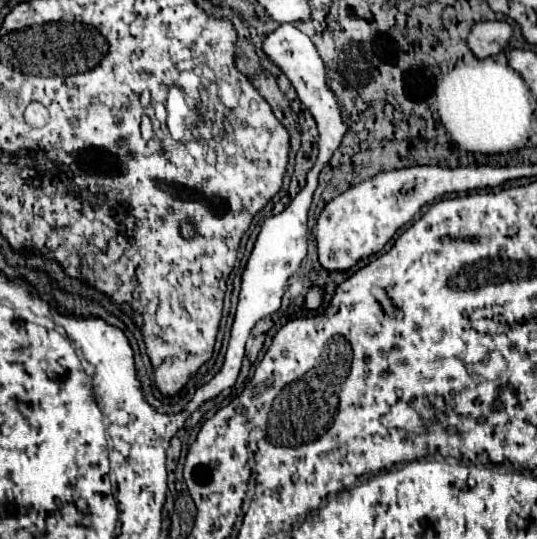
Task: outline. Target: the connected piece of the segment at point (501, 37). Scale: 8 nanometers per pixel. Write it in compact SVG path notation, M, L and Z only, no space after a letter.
M476 22L468 34L468 48L476 58L488 58L500 54L512 36L508 22Z

